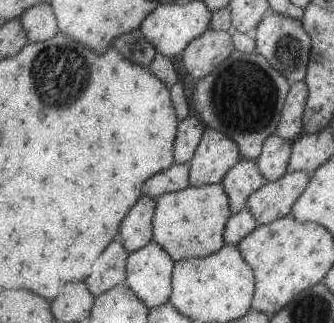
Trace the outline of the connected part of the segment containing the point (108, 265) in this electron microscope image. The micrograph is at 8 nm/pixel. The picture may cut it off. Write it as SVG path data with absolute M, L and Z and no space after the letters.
M111 241L99 256L93 261L91 272L83 282L87 290L94 296L102 295L103 292L113 288L115 285L123 285L125 278L125 265L128 252L122 243Z

